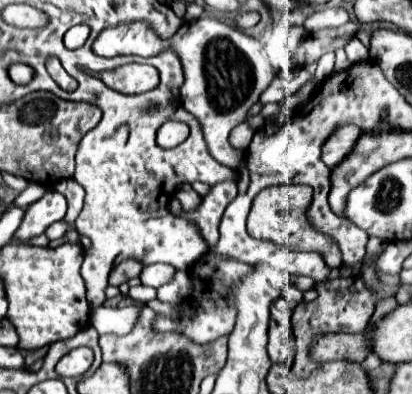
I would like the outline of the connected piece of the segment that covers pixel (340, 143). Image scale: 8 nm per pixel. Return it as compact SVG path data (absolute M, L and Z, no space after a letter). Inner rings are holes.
M346 123L344 127L336 127L336 131L326 139L324 147L322 147L322 159L328 167L338 165L348 151L354 147L356 139L360 135L360 127L356 127L354 123Z

